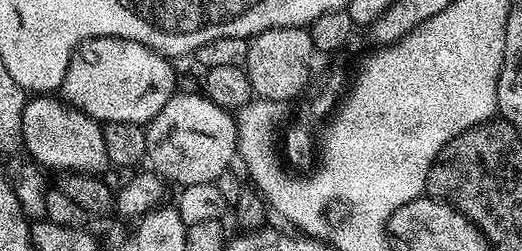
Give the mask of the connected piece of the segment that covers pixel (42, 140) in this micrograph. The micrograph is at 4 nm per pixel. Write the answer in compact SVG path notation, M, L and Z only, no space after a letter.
M37 95L26 100L23 111L23 149L38 165L48 167L53 171L68 171L70 173L104 174L109 160L107 147L103 147L102 122L88 117L82 109L74 109L72 105L53 95Z

